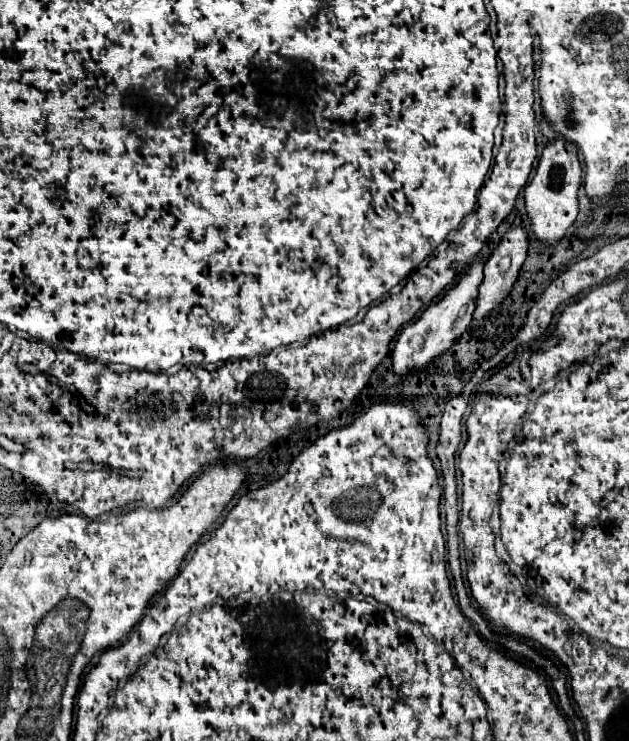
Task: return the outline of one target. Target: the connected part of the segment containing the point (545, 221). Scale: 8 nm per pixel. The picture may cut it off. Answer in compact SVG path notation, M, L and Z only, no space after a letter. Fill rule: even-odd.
M562 138L552 140L540 156L532 182L524 190L526 214L532 224L532 234L538 242L554 246L564 238L564 232L576 220L578 214L580 184L582 184L582 166L578 162L578 154L570 154L568 142L564 142Z

